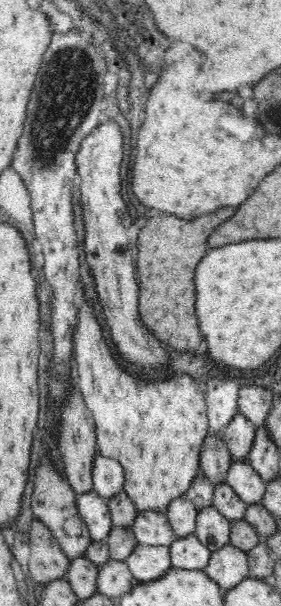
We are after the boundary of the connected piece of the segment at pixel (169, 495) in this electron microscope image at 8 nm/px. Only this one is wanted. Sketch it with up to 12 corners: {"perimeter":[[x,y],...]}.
{"perimeter":[[90,297],[73,337],[97,450],[138,511],[199,471],[203,385],[114,357]]}

